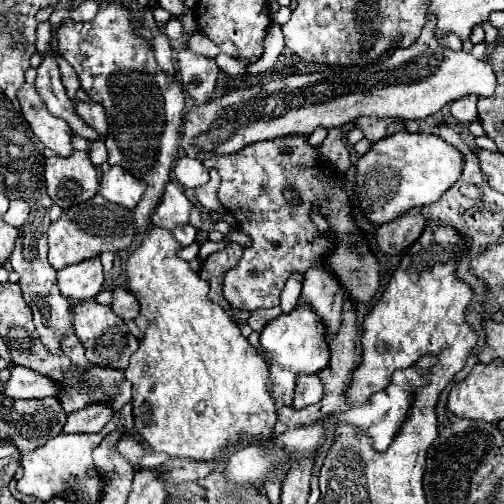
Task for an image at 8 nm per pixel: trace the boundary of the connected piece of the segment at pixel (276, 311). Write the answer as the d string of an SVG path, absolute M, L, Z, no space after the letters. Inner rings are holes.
M268 308L268 310L256 310L256 312L250 312L250 320L248 320L248 324L250 324L250 328L252 330L256 330L256 332L262 332L262 328L270 322L270 320L274 320L274 318L278 318L282 314L282 308Z

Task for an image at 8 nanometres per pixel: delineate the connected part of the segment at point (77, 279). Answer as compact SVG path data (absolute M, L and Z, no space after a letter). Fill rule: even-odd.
M100 258L84 260L72 266L66 266L58 272L60 294L76 302L92 300L104 286L104 272Z

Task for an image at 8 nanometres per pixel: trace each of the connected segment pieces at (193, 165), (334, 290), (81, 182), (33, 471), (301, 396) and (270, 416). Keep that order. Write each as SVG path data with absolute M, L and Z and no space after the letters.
M182 156L174 164L174 176L182 188L198 188L208 182L208 168L200 160Z
M312 266L312 270L304 274L302 298L314 308L316 314L322 316L328 328L328 338L332 338L338 332L342 318L344 290L340 290L340 282L336 282L324 266Z
M76 150L70 158L48 158L44 176L48 196L62 210L90 200L98 192L98 170L86 152Z
M110 422L102 428L98 434L58 434L56 438L48 440L38 450L22 456L22 468L24 474L18 480L18 490L30 496L40 498L42 502L48 502L54 496L64 496L68 488L88 488L88 498L98 492L98 500L102 496L104 482L100 478L100 470L96 468L92 460L92 450L100 446L104 436L108 436L114 428L110 428Z
M300 374L300 382L296 382L294 408L304 408L310 404L318 404L322 400L322 382L314 374Z
M152 228L150 234L142 240L140 248L136 248L128 262L126 262L126 272L128 272L128 288L130 292L138 298L140 302L140 314L148 318L150 326L144 334L144 340L140 342L140 348L132 354L130 358L130 366L126 368L126 378L132 382L132 412L134 412L134 428L136 432L146 440L146 444L156 450L156 452L166 452L174 458L188 458L188 460L196 460L196 462L228 462L228 458L232 458L232 454L236 454L236 450L242 450L244 446L252 446L250 434L258 436L254 442L262 442L264 438L272 438L274 434L274 426L278 422L278 414L276 414L276 404L272 402L272 394L268 394L268 364L264 362L264 358L260 356L260 352L248 342L248 338L244 338L240 334L240 328L236 324L232 324L230 316L208 298L208 282L202 280L196 272L190 270L190 264L180 260L176 256L176 250L180 250L180 244L174 240L174 236L170 234L170 230L164 228Z

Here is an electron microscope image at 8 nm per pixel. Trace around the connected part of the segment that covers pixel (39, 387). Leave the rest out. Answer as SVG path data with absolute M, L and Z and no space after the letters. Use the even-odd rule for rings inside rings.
M10 366L10 380L4 384L2 394L6 398L46 398L58 394L58 386L46 378L28 370L24 366Z

